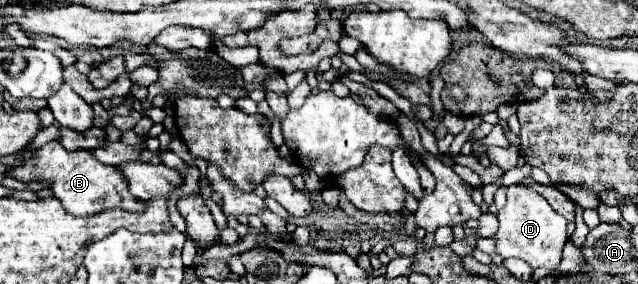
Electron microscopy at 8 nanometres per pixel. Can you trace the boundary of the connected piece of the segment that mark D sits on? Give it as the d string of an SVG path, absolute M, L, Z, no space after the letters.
M514 184L506 190L508 202L498 210L498 232L494 234L496 252L502 258L520 258L532 268L558 268L562 260L562 248L566 244L566 220L554 212L554 208L534 192L532 188Z

